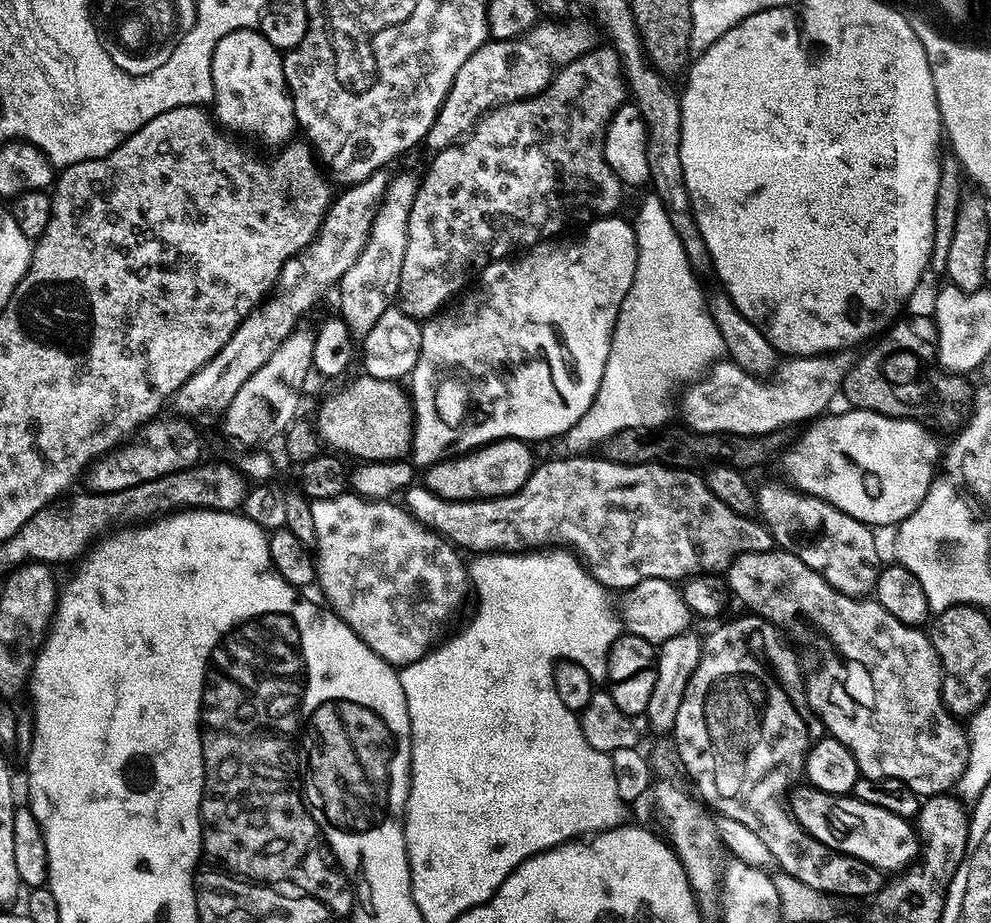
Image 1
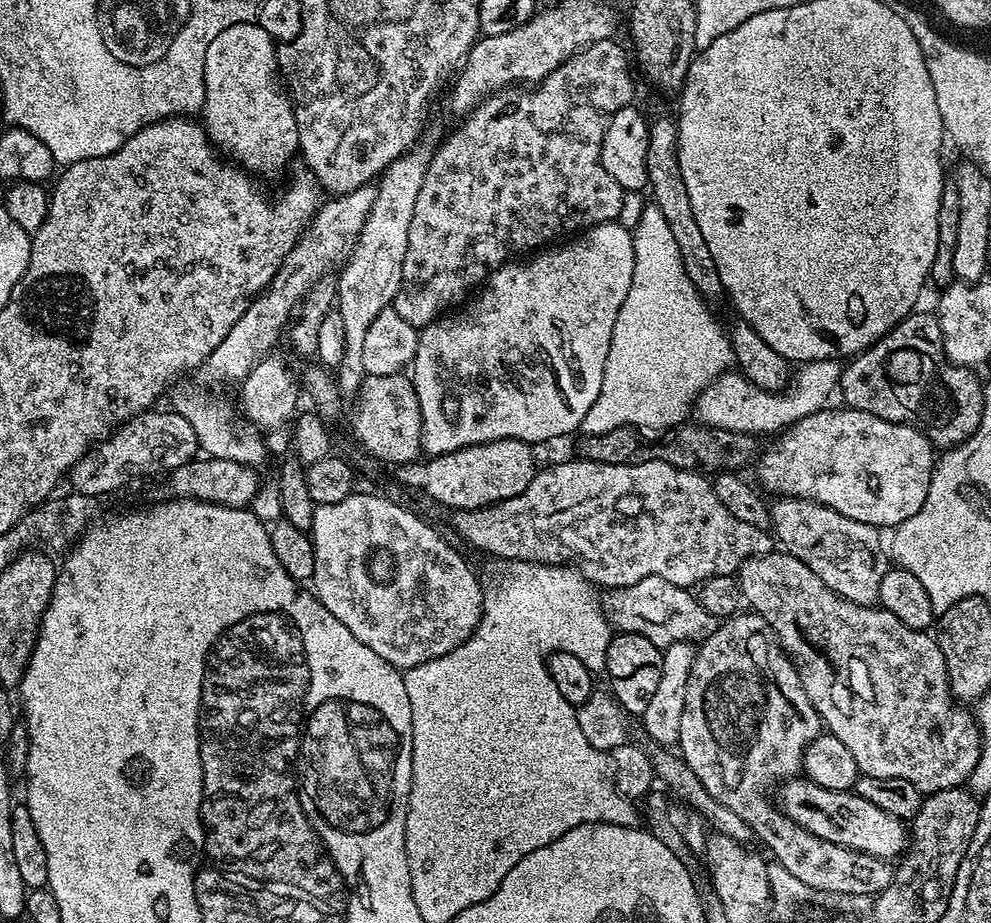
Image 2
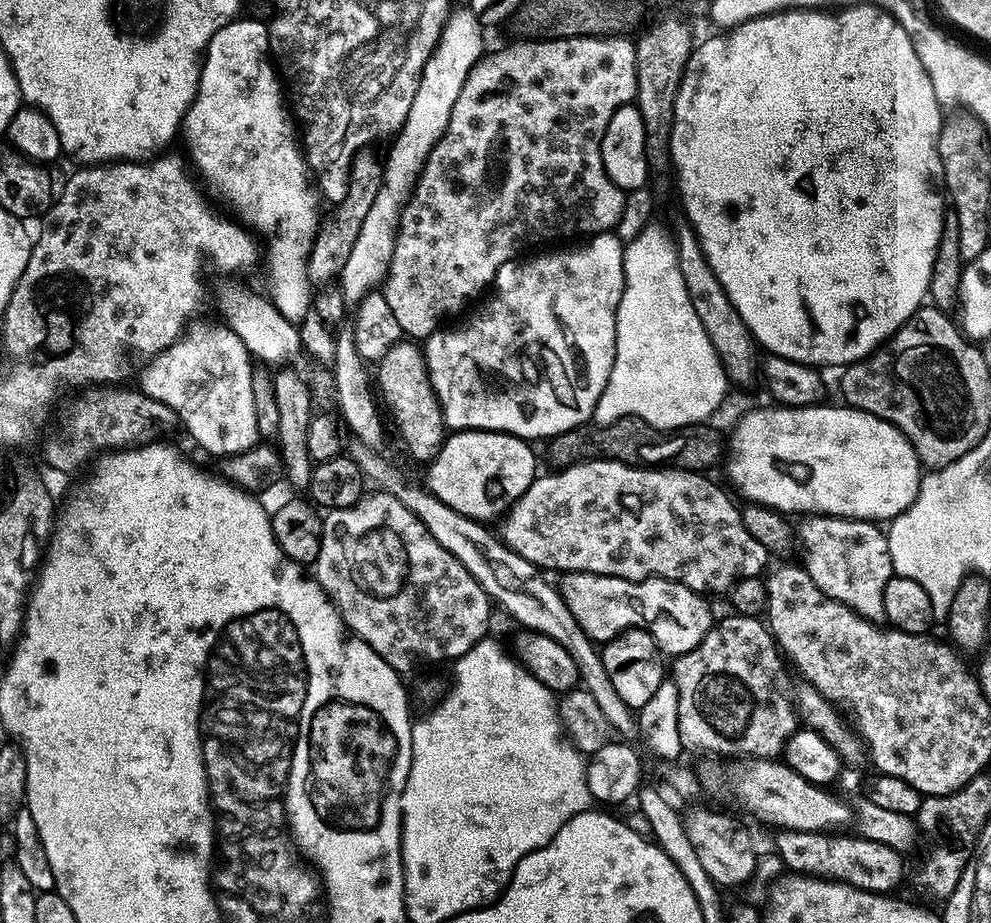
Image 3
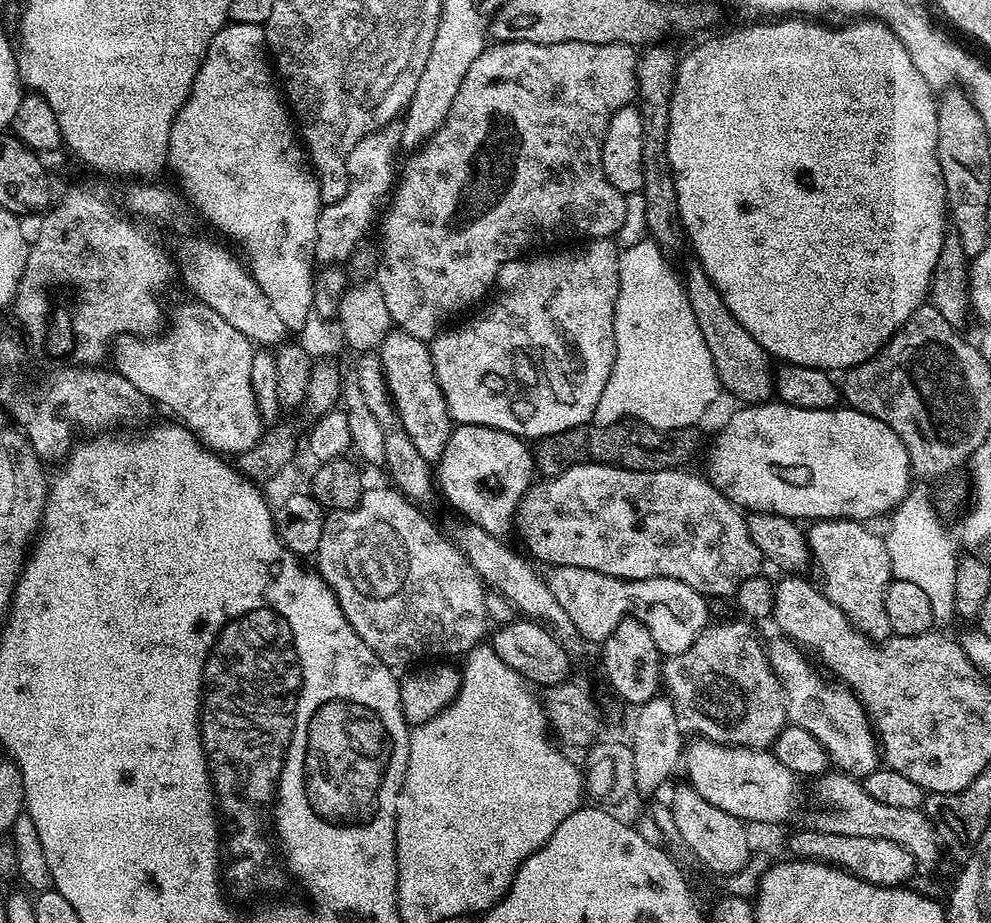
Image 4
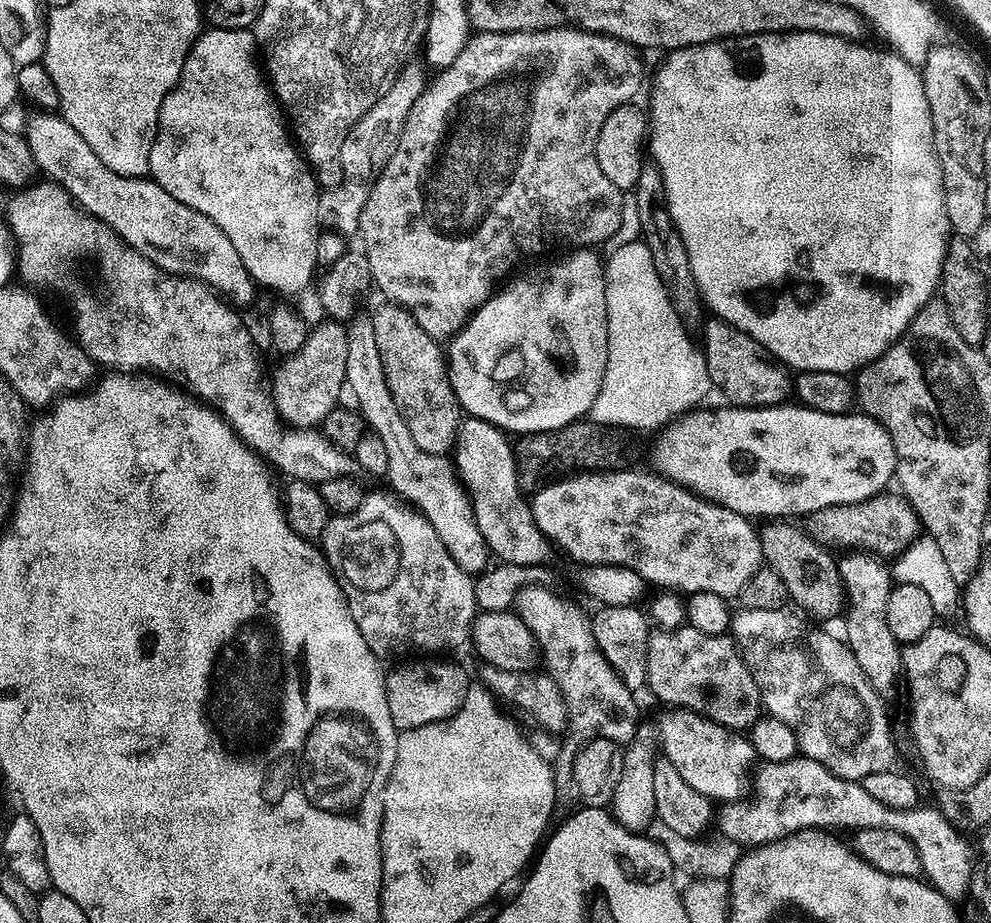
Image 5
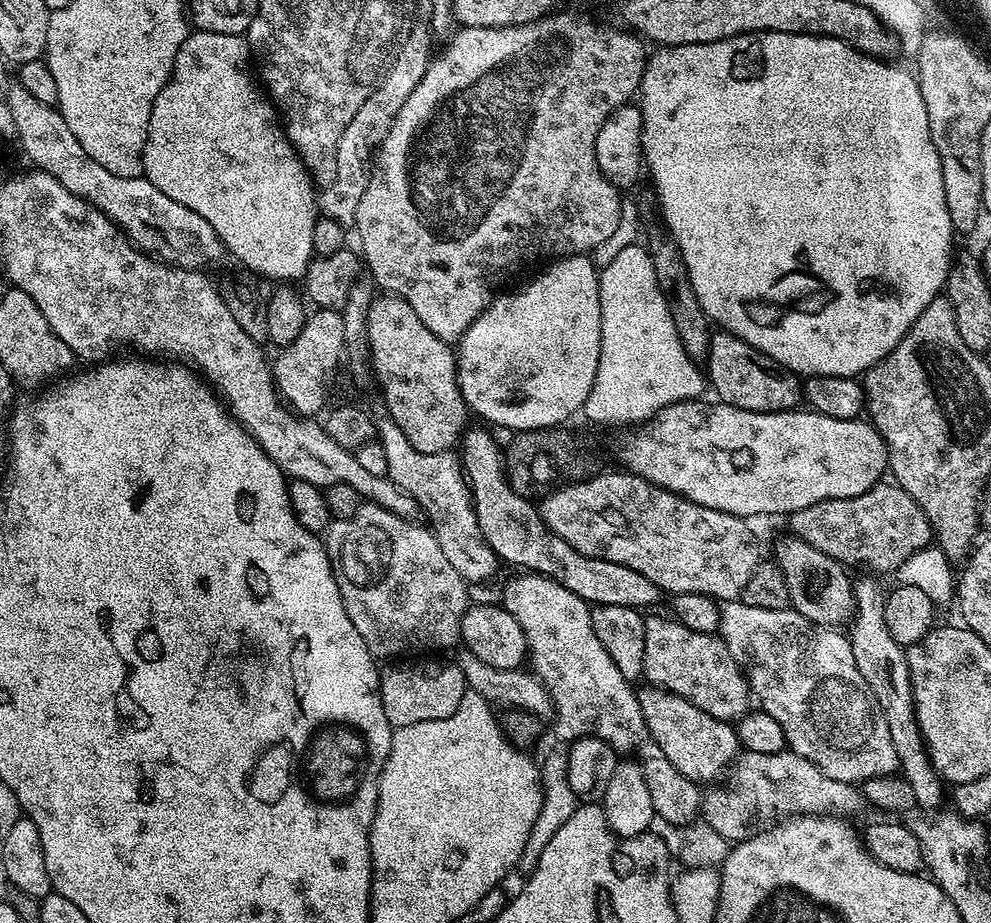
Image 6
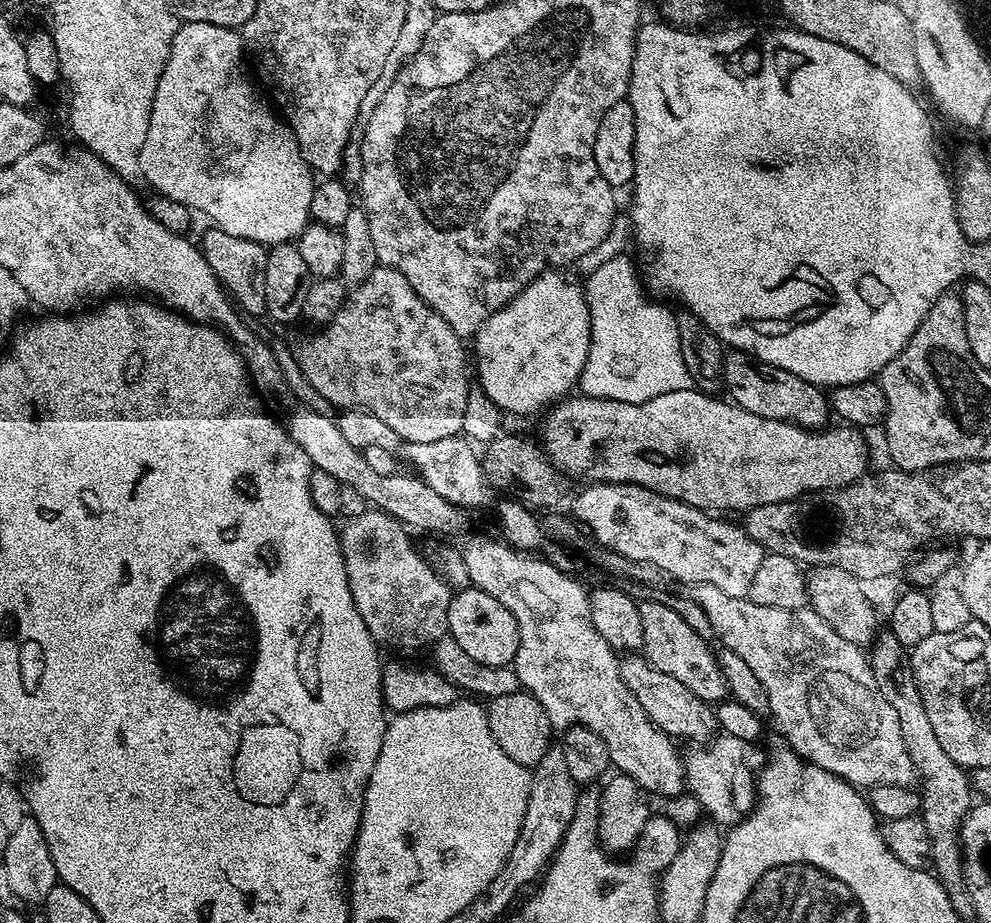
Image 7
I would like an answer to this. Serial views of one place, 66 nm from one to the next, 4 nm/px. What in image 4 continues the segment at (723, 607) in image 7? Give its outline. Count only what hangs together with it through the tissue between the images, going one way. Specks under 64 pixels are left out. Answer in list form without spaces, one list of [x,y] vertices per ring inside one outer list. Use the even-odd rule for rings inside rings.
[[[769,639],[766,651],[768,665],[780,681],[780,691],[784,693],[784,715],[787,723],[809,732],[823,746],[829,761],[839,771],[855,778],[869,776],[881,763],[882,753],[864,705],[855,692],[847,687],[836,682],[827,684],[816,673],[817,665],[793,641],[779,639]]]

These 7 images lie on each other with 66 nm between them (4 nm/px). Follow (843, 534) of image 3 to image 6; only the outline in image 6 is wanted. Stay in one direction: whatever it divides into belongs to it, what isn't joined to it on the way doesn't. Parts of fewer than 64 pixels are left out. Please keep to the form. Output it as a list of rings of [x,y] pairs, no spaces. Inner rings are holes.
[[[857,579],[854,591],[856,593],[856,611],[850,621],[854,662],[858,662],[858,670],[862,673],[862,678],[866,678],[866,686],[870,686],[871,695],[878,702],[878,706],[882,706],[890,742],[894,742],[894,750],[900,760],[904,779],[912,777],[912,780],[915,780],[922,768],[927,767],[930,761],[927,751],[923,747],[924,735],[916,717],[908,654],[905,645],[894,642],[894,637],[891,636],[890,629],[886,626],[885,589],[880,589],[880,584],[876,580]]]

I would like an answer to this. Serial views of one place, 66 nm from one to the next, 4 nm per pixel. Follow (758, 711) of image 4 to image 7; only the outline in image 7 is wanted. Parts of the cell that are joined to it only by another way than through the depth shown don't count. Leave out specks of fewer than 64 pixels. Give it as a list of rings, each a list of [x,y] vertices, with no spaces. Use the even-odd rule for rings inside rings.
[[[659,598],[643,602],[640,604],[640,617],[645,660],[662,670],[662,674],[670,674],[670,678],[682,682],[682,686],[702,702],[719,702],[729,695],[722,670],[716,664],[716,655],[713,649],[708,649],[709,641],[691,629],[669,605],[664,605]]]

